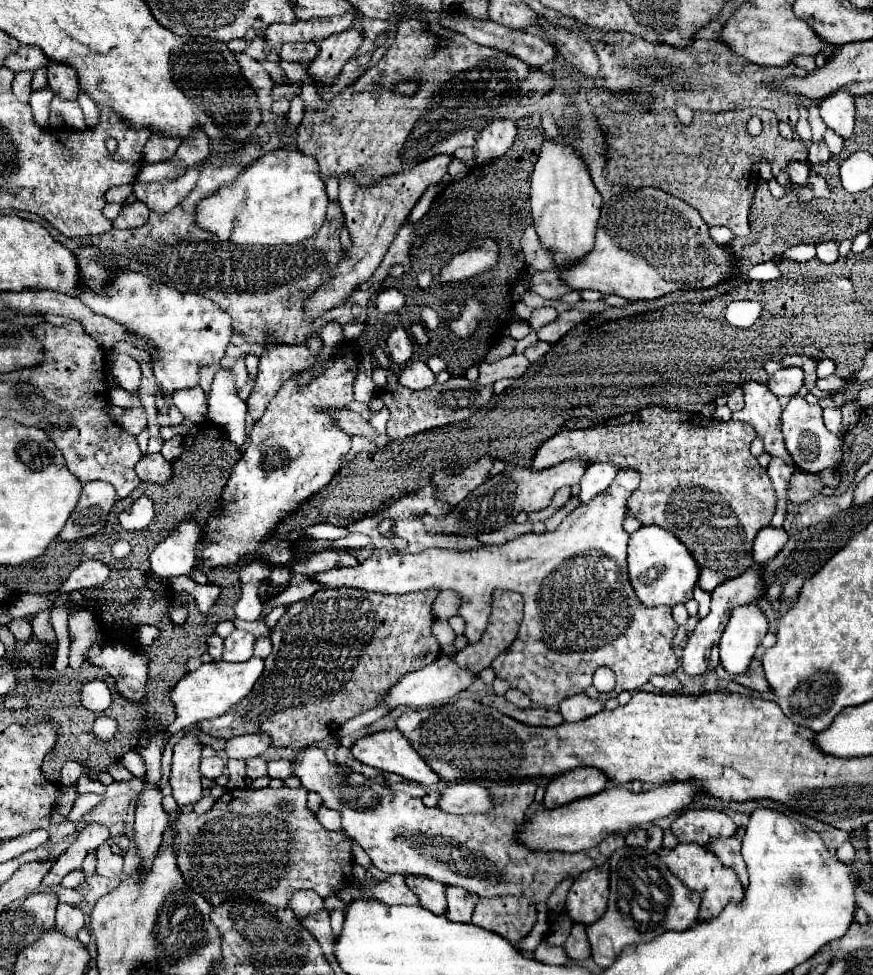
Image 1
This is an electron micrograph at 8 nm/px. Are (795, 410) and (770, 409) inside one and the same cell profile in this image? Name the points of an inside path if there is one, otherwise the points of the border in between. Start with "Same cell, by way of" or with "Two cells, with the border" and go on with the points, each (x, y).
Two cells, with the border (784, 405), (781, 414), (783, 440), (794, 463), (805, 472)

